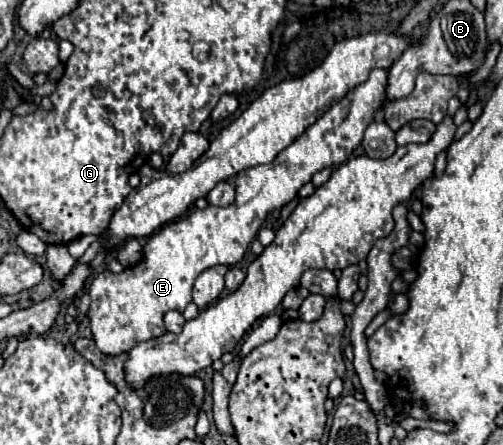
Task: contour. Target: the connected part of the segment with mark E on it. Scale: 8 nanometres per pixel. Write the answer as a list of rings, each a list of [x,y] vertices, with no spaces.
[[[372,70],[364,84],[356,86],[338,100],[316,124],[284,148],[272,164],[238,172],[236,200],[230,206],[188,210],[188,214],[162,226],[148,238],[144,246],[144,260],[138,266],[126,268],[120,274],[98,274],[88,290],[92,298],[88,312],[90,332],[98,350],[106,356],[118,356],[134,348],[138,342],[162,336],[166,332],[166,328],[162,328],[162,316],[168,310],[184,312],[184,308],[192,302],[194,280],[204,270],[218,264],[230,266],[240,262],[270,210],[282,208],[294,200],[298,190],[308,184],[318,170],[334,164],[338,166],[348,160],[354,148],[362,142],[364,130],[384,104],[386,76],[388,70]]]

